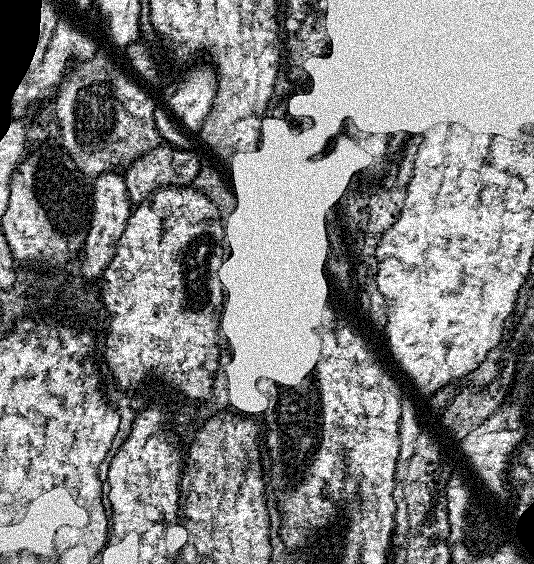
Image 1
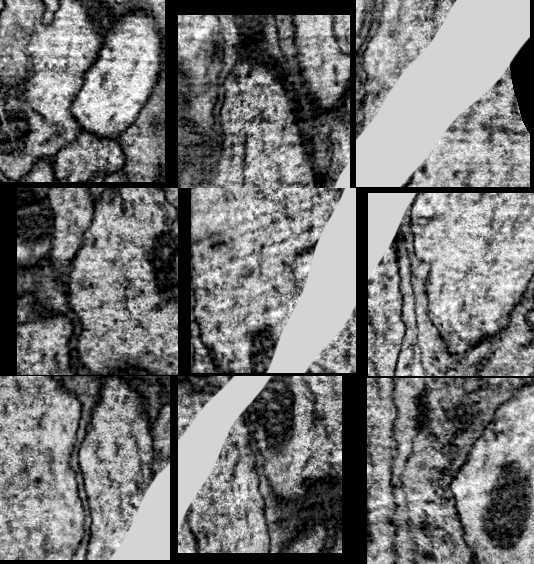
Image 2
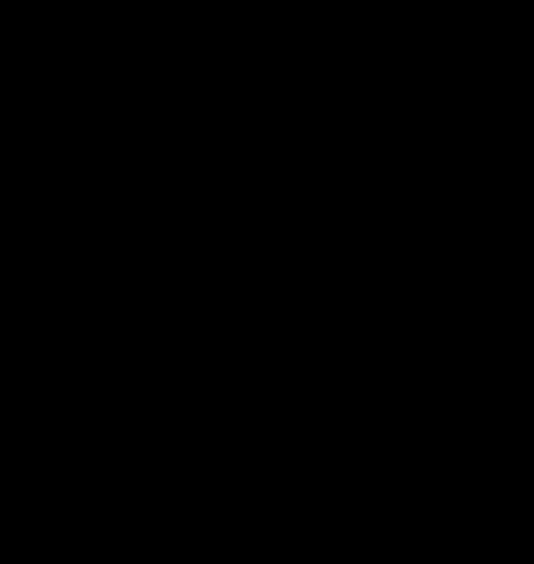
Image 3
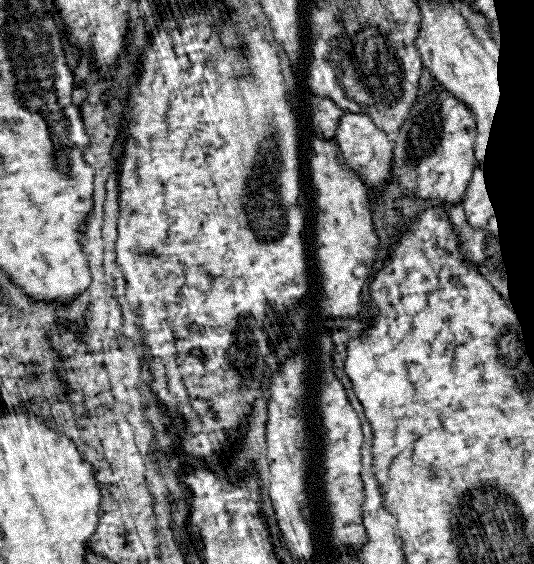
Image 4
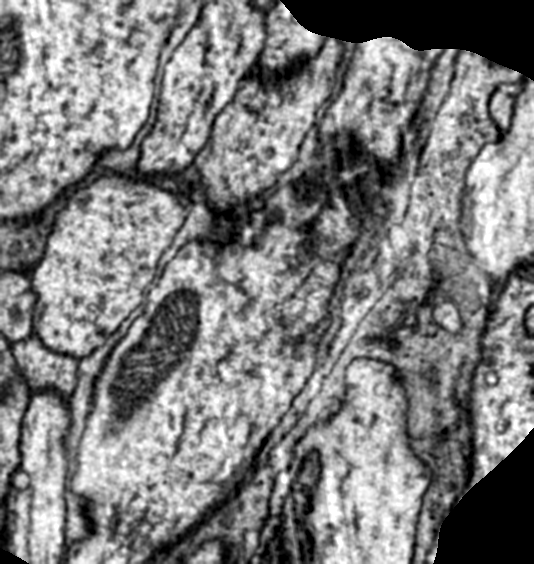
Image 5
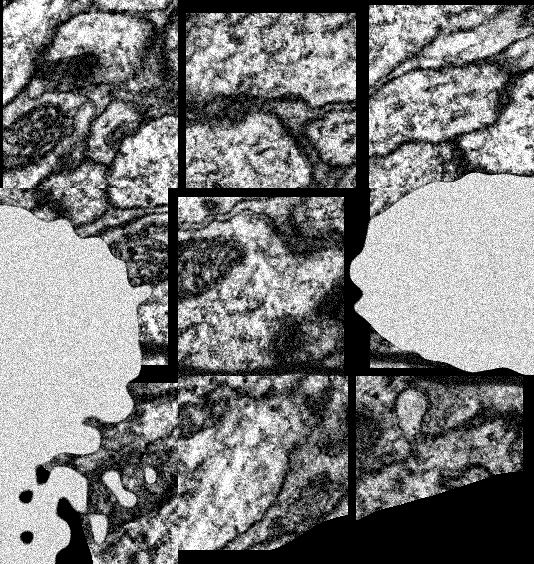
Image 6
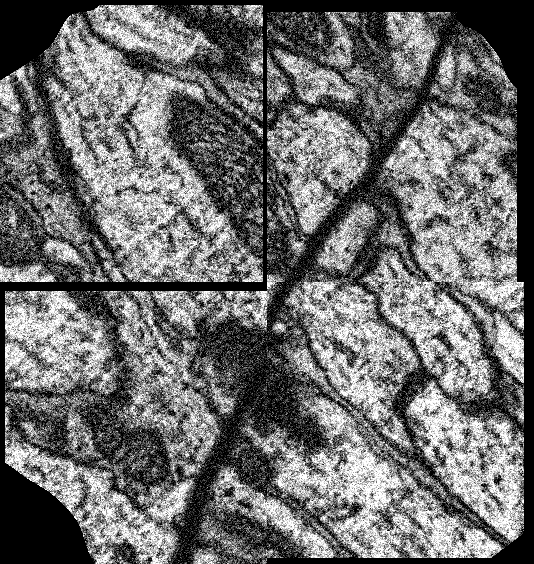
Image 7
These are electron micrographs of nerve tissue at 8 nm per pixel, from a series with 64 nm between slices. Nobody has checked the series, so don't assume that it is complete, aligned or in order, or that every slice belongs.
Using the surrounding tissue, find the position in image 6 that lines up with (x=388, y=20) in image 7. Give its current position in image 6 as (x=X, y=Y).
(x=55, y=54)

